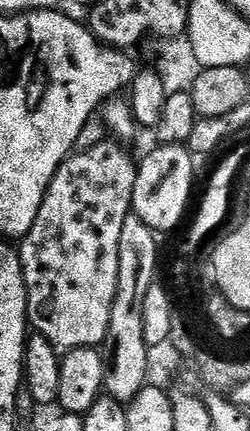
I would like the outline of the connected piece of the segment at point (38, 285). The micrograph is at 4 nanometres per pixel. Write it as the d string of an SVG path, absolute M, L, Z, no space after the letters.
M105 141L69 155L54 173L30 233L23 235L18 243L28 294L31 330L46 337L50 345L64 353L83 347L99 348L108 337L110 309L114 309L114 297L118 293L118 253L122 241L122 225L126 225L128 216L132 214L138 166L137 160L132 160L124 147L127 146L116 141Z

